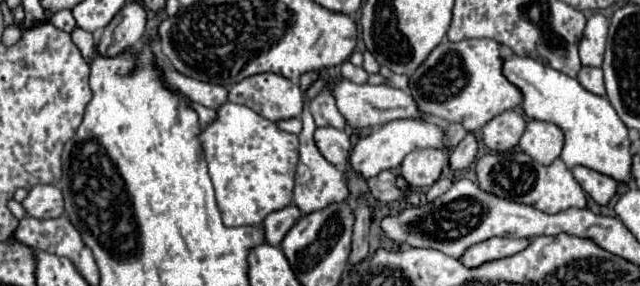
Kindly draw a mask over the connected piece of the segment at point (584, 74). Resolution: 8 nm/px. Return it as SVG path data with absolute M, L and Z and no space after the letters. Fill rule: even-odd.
M582 67L578 73L578 81L584 89L588 89L594 95L604 97L606 89L604 89L604 79L602 79L602 71L596 67Z

